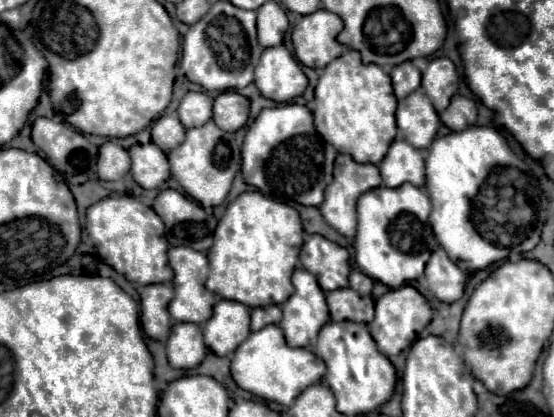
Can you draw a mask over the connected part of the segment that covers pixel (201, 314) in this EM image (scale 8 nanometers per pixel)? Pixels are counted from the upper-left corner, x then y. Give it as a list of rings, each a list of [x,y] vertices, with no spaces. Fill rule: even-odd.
[[[186,246],[171,247],[168,250],[168,258],[170,258],[170,266],[174,270],[174,300],[168,306],[170,316],[176,322],[182,320],[190,320],[194,324],[202,324],[210,318],[210,312],[214,308],[216,296],[212,292],[206,292],[204,282],[208,278],[208,258],[202,252],[194,252],[192,248]]]

